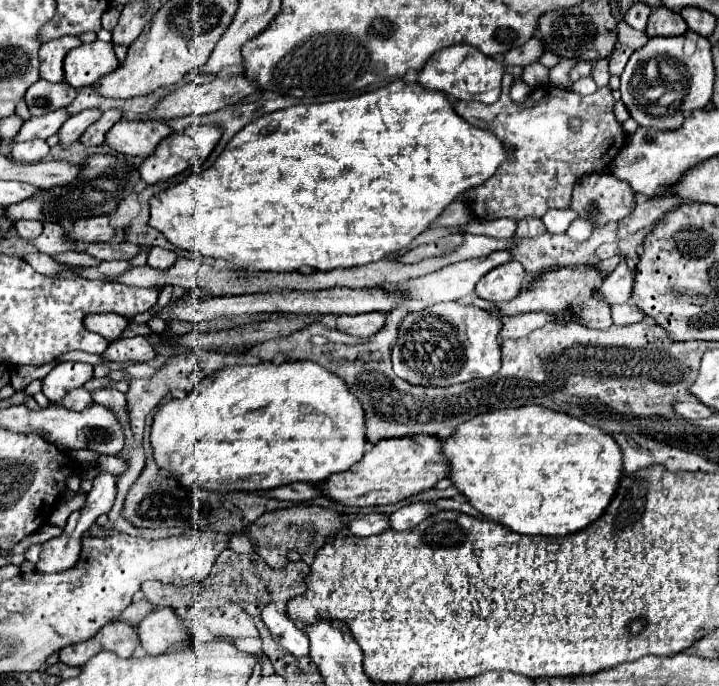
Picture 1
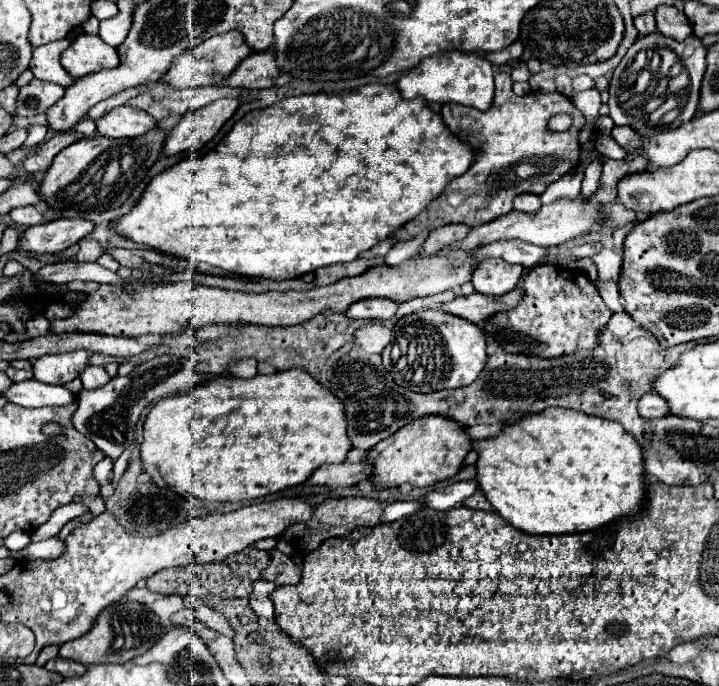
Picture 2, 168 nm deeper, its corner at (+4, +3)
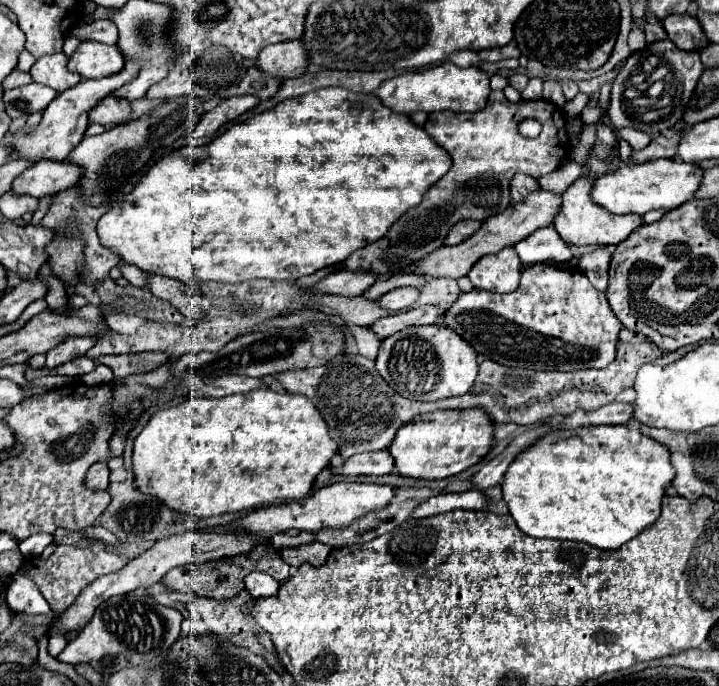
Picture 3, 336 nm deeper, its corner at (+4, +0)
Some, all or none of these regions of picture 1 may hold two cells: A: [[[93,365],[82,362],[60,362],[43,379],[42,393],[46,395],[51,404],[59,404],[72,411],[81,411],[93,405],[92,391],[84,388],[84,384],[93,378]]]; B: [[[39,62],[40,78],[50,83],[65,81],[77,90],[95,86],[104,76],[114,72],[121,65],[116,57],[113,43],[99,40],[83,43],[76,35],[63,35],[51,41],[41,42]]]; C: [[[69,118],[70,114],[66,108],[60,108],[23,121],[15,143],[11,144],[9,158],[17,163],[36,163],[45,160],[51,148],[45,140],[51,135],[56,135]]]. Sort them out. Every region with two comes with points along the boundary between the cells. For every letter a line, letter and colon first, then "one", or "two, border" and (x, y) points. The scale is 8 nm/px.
A: two, border (83, 387), (74, 388), (58, 403)
B: two, border (82, 43), (72, 48), (62, 61), (63, 78), (65, 80)
C: two, border (45, 139), (36, 137), (15, 142)

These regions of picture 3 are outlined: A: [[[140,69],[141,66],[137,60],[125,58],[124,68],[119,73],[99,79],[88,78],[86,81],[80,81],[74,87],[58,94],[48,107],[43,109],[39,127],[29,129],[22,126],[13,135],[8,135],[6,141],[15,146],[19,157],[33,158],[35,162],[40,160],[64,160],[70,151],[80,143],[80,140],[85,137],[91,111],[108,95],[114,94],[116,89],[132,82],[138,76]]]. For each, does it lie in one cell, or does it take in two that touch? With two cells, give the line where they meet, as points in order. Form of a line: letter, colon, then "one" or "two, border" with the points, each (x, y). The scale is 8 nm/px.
A: one

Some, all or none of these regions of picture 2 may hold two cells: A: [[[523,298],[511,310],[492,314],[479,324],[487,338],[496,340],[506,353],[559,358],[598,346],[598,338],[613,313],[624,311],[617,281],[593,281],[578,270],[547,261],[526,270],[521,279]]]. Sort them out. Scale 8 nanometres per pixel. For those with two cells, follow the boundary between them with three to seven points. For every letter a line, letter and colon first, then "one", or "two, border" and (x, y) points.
A: two, border (595, 281), (595, 288), (601, 300), (613, 312)

